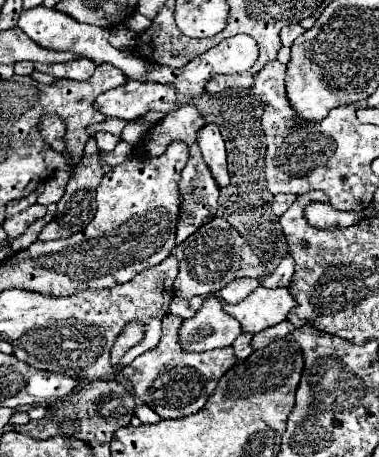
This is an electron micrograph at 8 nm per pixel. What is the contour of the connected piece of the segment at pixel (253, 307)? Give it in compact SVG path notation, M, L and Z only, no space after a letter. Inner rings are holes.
M258 286L248 298L238 304L224 302L226 314L234 316L242 324L242 332L262 332L268 326L280 324L288 318L288 310L296 306L296 300L290 296L288 288L268 290Z

